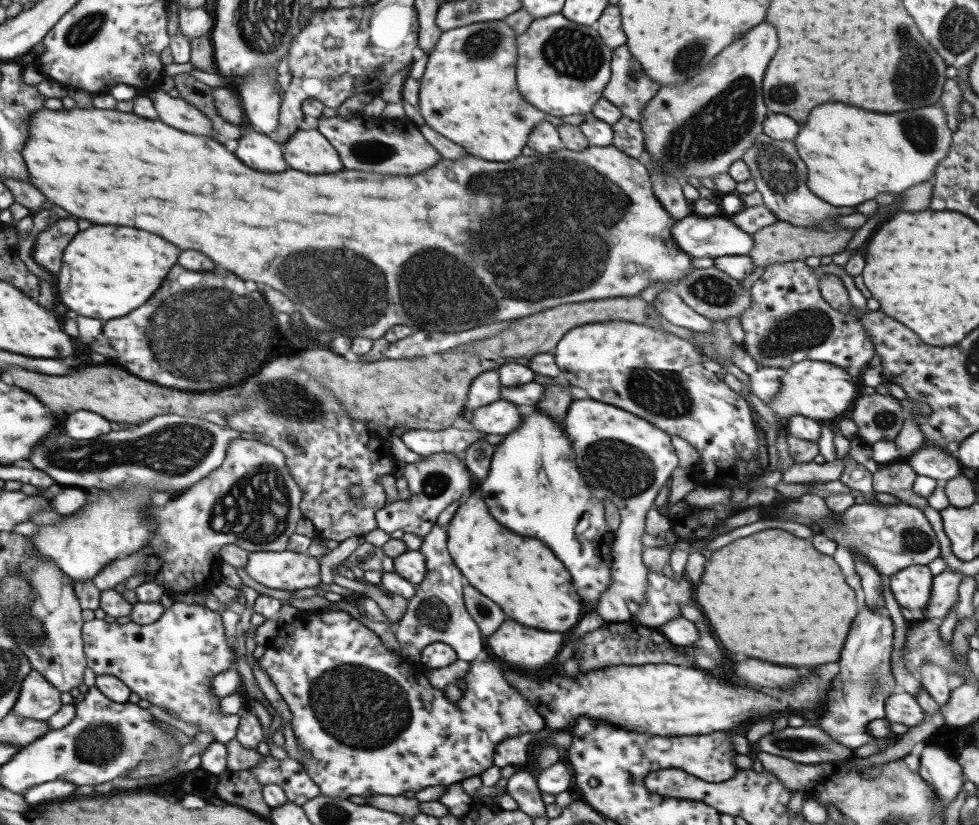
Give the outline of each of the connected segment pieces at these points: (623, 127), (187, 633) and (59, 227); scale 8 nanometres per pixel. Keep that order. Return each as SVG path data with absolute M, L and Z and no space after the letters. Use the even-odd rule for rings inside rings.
M622 117L620 120L617 120L617 122L611 124L611 128L611 145L627 154L627 156L639 159L639 156L645 151L639 123Z
M175 601L171 606L165 607L164 611L161 613L161 616L152 622L151 624L135 624L134 622L129 621L123 625L118 623L107 623L101 620L92 619L85 621L82 624L81 629L82 636L82 647L86 659L86 664L93 674L107 674L109 676L114 676L119 679L129 690L130 692L135 692L141 700L147 700L152 705L158 706L160 708L165 708L168 710L168 714L172 717L183 720L183 722L195 723L199 726L198 732L211 732L213 735L213 741L220 742L225 744L229 740L233 739L236 735L236 730L238 727L238 722L240 719L240 714L225 714L220 710L219 698L215 696L210 691L210 680L221 672L229 670L234 666L234 653L232 648L227 646L227 640L225 639L225 632L223 631L223 626L221 625L221 617L219 617L218 611L211 611L207 607L199 606L195 604L183 604L183 602Z
M73 216L59 218L53 226L36 232L31 248L32 259L51 274L57 276L61 268L61 252L67 242L77 234L77 222Z

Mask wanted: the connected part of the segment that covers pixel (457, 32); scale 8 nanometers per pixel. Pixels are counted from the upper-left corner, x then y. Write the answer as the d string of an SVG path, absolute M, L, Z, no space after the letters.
M490 20L463 25L442 32L429 52L423 78L419 80L419 114L427 126L435 128L441 136L453 144L465 148L467 154L489 162L509 162L521 154L527 134L535 124L549 122L559 126L560 118L547 116L527 104L515 88L515 42L516 32L504 21Z

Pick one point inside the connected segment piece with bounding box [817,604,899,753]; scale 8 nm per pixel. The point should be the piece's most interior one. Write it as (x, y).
(857, 693)

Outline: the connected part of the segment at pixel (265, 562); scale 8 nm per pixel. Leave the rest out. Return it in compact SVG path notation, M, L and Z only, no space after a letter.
M289 550L249 553L244 569L247 576L270 589L294 592L320 584L318 560Z

